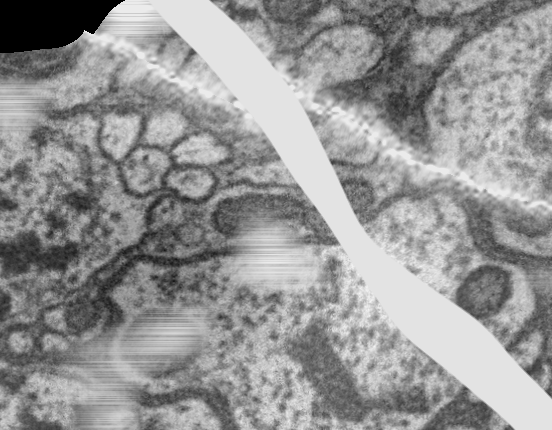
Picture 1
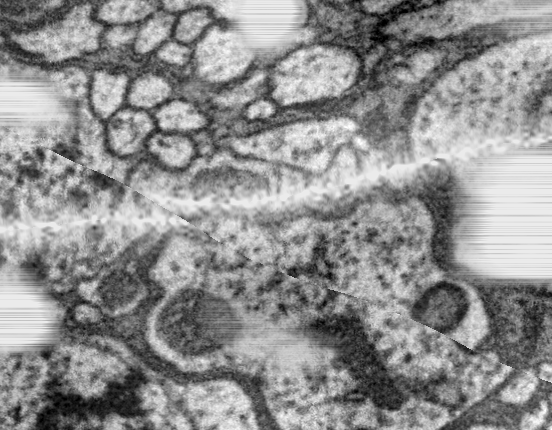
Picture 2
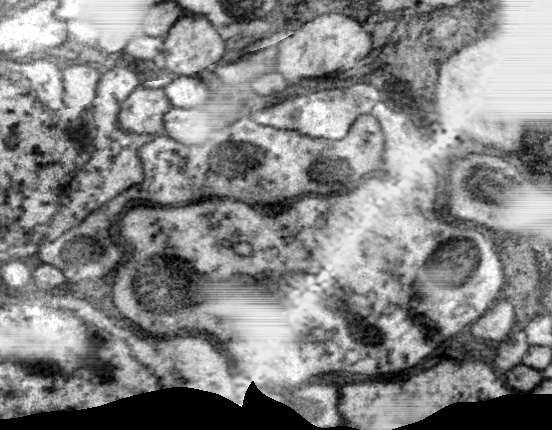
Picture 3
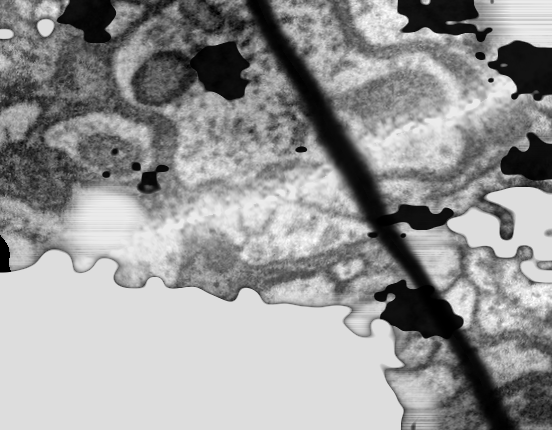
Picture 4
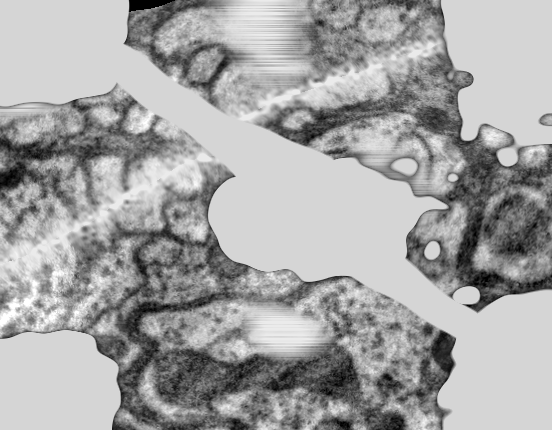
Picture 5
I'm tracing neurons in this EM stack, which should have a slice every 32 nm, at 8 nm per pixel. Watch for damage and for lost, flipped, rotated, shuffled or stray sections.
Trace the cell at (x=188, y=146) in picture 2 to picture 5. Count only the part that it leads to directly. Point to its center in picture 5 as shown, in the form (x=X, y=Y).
(x=192, y=221)

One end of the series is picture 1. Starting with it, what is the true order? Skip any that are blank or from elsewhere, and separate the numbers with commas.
1, 2, 4, 3, 5

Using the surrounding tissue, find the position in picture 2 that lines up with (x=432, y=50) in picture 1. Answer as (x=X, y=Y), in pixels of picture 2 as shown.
(x=413, y=73)

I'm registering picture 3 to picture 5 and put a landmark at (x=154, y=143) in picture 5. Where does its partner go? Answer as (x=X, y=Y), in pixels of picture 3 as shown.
(x=124, y=62)

